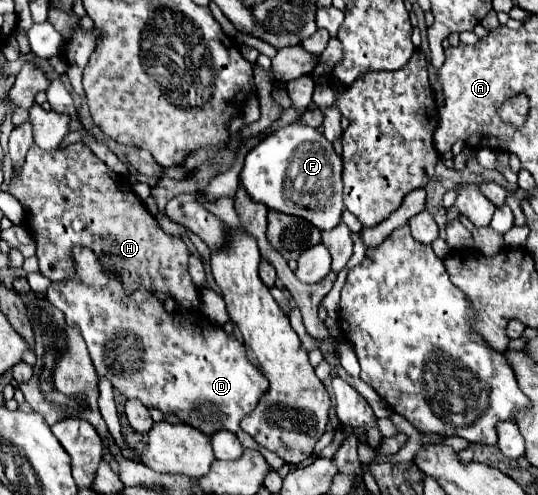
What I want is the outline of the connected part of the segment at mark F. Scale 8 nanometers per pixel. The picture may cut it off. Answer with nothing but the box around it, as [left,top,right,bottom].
[239,122,345,232]

